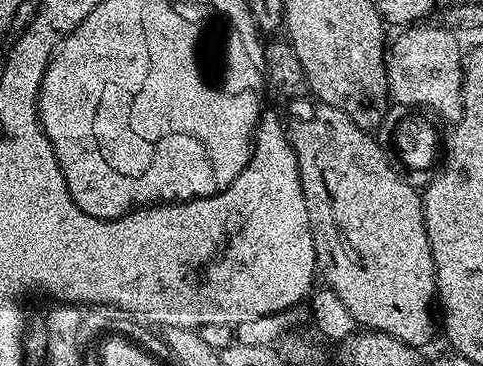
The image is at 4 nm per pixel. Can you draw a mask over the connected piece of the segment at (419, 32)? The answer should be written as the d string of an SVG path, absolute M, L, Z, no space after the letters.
M412 25L400 30L395 40L390 40L386 52L387 61L387 93L396 104L412 109L422 109L432 116L440 115L448 119L448 124L454 125L463 116L463 64L465 51L459 48L460 36L449 28L438 25Z

